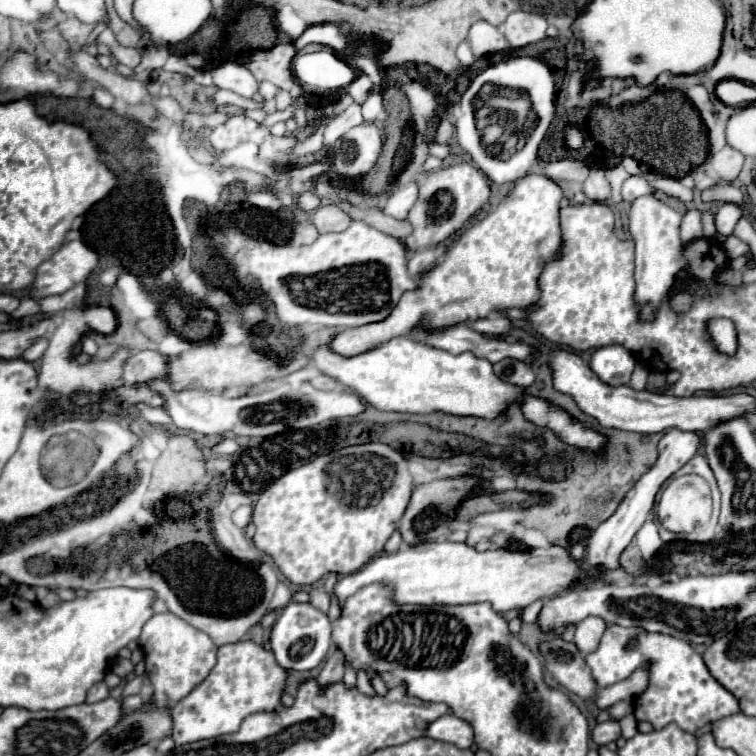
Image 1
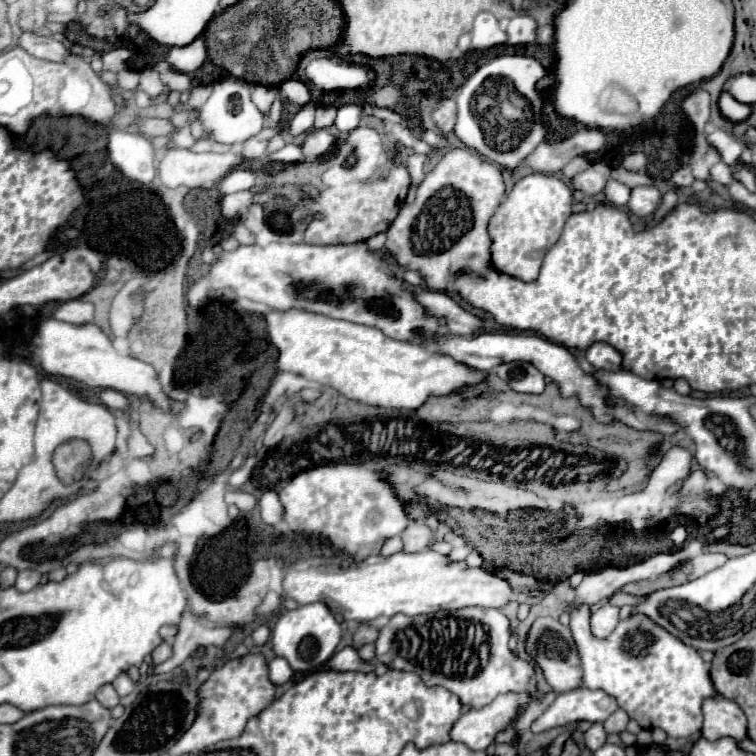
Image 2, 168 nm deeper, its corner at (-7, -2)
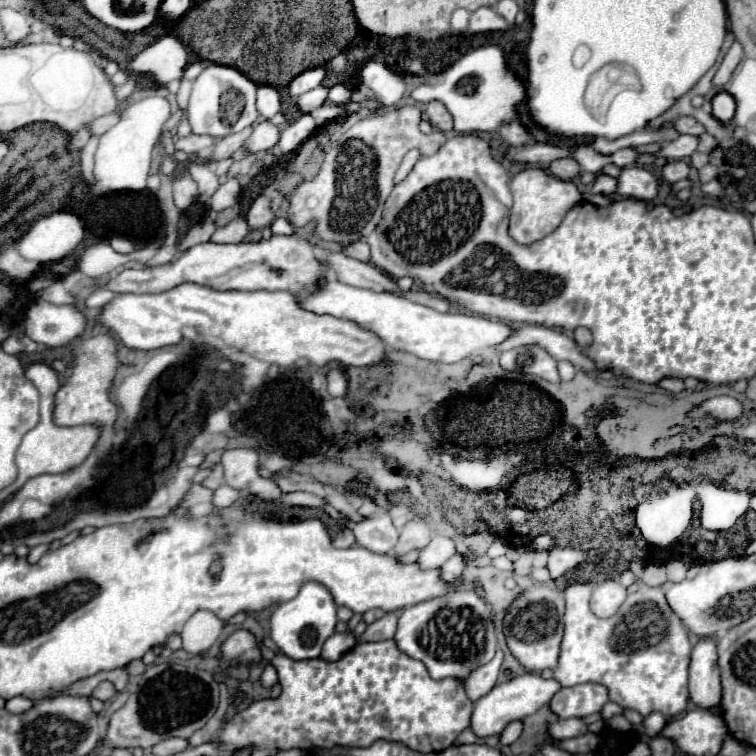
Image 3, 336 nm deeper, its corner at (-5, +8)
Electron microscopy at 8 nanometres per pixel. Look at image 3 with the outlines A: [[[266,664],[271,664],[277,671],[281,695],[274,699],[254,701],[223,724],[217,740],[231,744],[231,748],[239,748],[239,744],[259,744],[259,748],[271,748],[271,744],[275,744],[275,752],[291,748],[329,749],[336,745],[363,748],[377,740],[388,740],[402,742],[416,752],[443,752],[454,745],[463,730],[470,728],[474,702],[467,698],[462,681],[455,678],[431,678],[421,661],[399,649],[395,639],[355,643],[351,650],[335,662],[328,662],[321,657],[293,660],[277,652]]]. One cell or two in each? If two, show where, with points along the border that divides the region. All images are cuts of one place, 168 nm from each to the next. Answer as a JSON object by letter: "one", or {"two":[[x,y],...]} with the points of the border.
{"A":"one"}

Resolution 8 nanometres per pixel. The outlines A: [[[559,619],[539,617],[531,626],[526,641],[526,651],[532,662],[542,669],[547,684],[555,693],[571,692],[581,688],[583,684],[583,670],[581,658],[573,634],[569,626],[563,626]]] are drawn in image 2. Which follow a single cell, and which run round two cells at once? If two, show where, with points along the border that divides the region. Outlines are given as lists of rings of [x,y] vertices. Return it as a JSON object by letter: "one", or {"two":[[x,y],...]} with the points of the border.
{"A":"one"}

